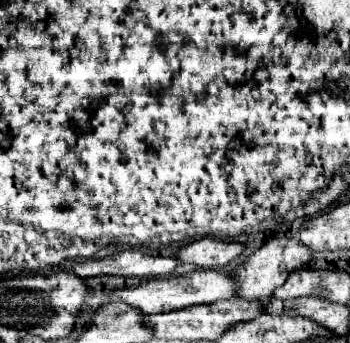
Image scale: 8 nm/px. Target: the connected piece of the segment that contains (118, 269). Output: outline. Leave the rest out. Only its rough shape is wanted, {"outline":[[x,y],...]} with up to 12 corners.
{"outline":[[122,251],[74,263],[80,277],[172,275],[178,261]]}

